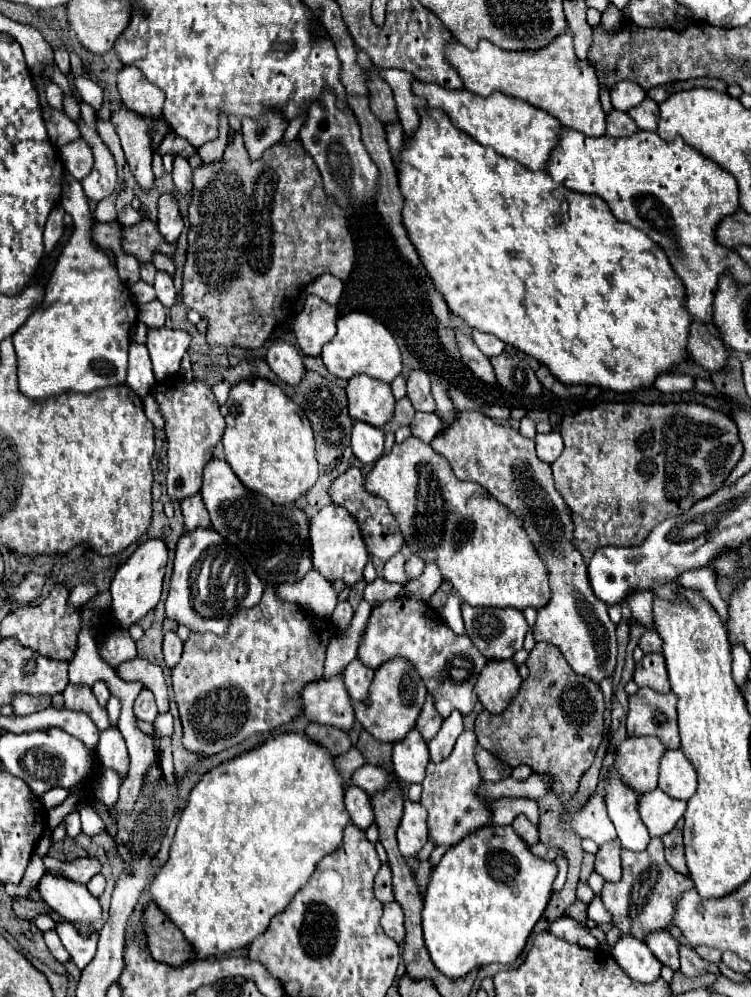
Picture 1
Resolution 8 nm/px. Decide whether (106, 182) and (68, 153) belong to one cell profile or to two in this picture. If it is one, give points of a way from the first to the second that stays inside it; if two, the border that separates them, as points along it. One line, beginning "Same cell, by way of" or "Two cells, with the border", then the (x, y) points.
Two cells, with the border (81, 137), (88, 143), (93, 152), (92, 172), (81, 181)

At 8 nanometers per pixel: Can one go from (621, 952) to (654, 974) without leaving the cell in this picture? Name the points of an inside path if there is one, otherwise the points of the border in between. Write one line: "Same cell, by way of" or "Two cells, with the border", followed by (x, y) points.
Same cell, by way of (649, 974)

